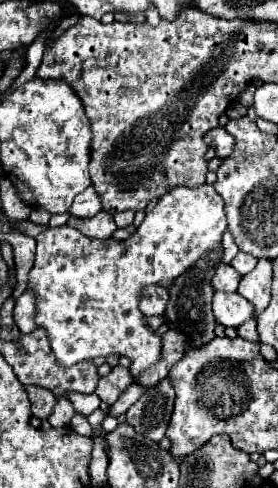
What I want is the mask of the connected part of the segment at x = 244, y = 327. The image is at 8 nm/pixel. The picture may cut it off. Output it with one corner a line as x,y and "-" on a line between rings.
248,319
238,327
238,335
246,341
258,341
258,331
256,331
256,319

